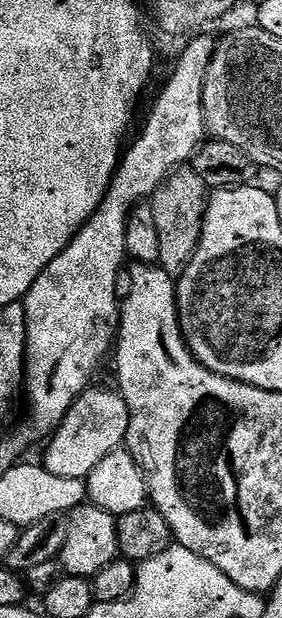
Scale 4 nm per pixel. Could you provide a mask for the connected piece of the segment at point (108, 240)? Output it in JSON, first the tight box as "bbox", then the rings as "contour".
{"bbox":[23,32,215,436],"contour":[[[201,32],[196,36],[190,37],[189,42],[181,50],[181,55],[177,58],[177,63],[173,66],[173,75],[165,82],[165,87],[161,90],[161,95],[157,98],[157,103],[153,106],[153,111],[149,114],[149,119],[145,122],[145,127],[141,130],[141,135],[133,142],[133,147],[124,151],[123,157],[117,163],[117,171],[113,173],[113,179],[109,185],[108,192],[105,193],[105,199],[99,204],[97,211],[89,217],[89,221],[85,223],[85,227],[81,229],[73,239],[67,244],[67,248],[59,256],[55,256],[55,260],[51,260],[51,264],[47,264],[47,268],[43,268],[43,272],[39,276],[39,280],[35,280],[35,284],[31,284],[31,288],[25,293],[23,305],[25,308],[25,381],[23,383],[24,397],[29,397],[29,402],[33,407],[30,408],[29,414],[29,430],[33,434],[41,433],[45,436],[52,435],[53,431],[60,426],[61,422],[67,416],[67,412],[75,404],[75,400],[84,390],[90,389],[93,378],[93,373],[101,366],[101,361],[105,358],[105,353],[110,353],[111,347],[115,342],[115,327],[119,322],[119,294],[117,298],[117,273],[121,270],[121,265],[127,262],[125,253],[125,233],[127,232],[127,220],[129,214],[136,206],[142,205],[146,200],[152,199],[153,193],[161,187],[161,183],[169,177],[170,173],[178,168],[184,167],[186,163],[192,159],[193,155],[201,149],[207,138],[205,129],[205,113],[203,112],[203,84],[205,83],[205,73],[213,59],[213,51],[215,49],[215,38],[205,34],[209,32]]]}

